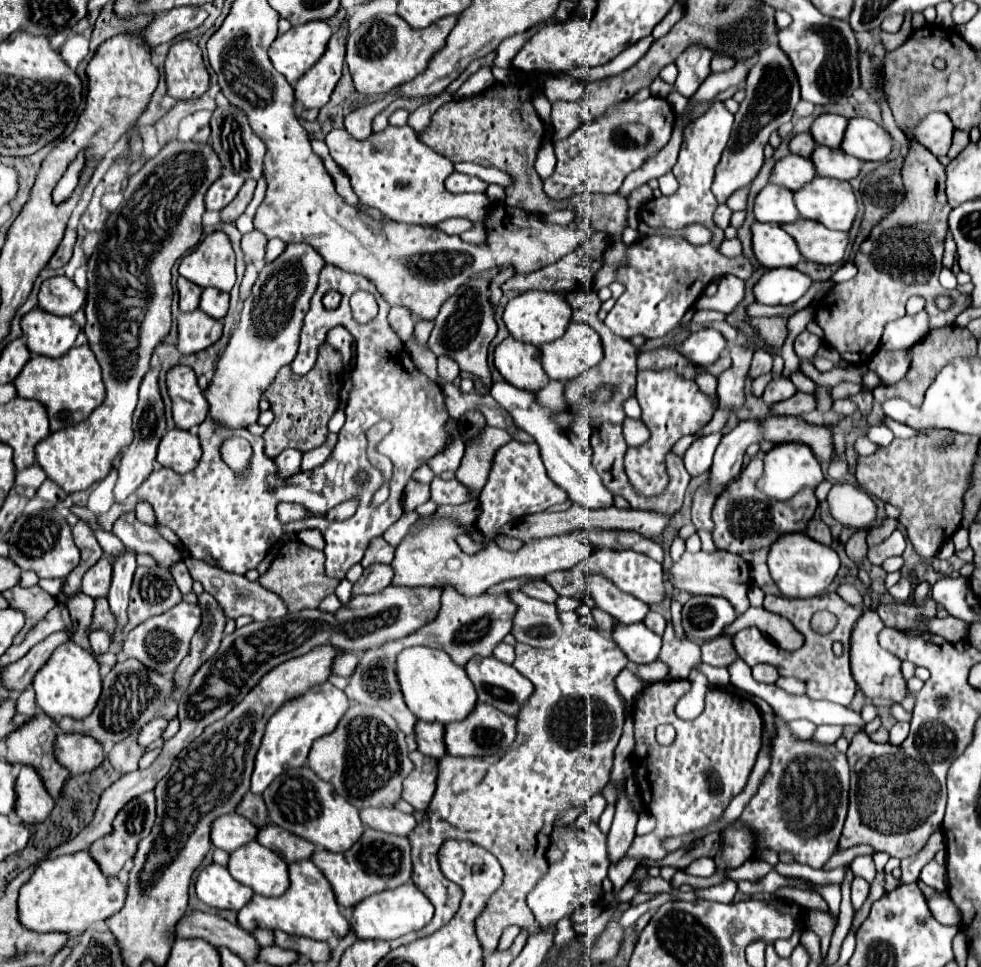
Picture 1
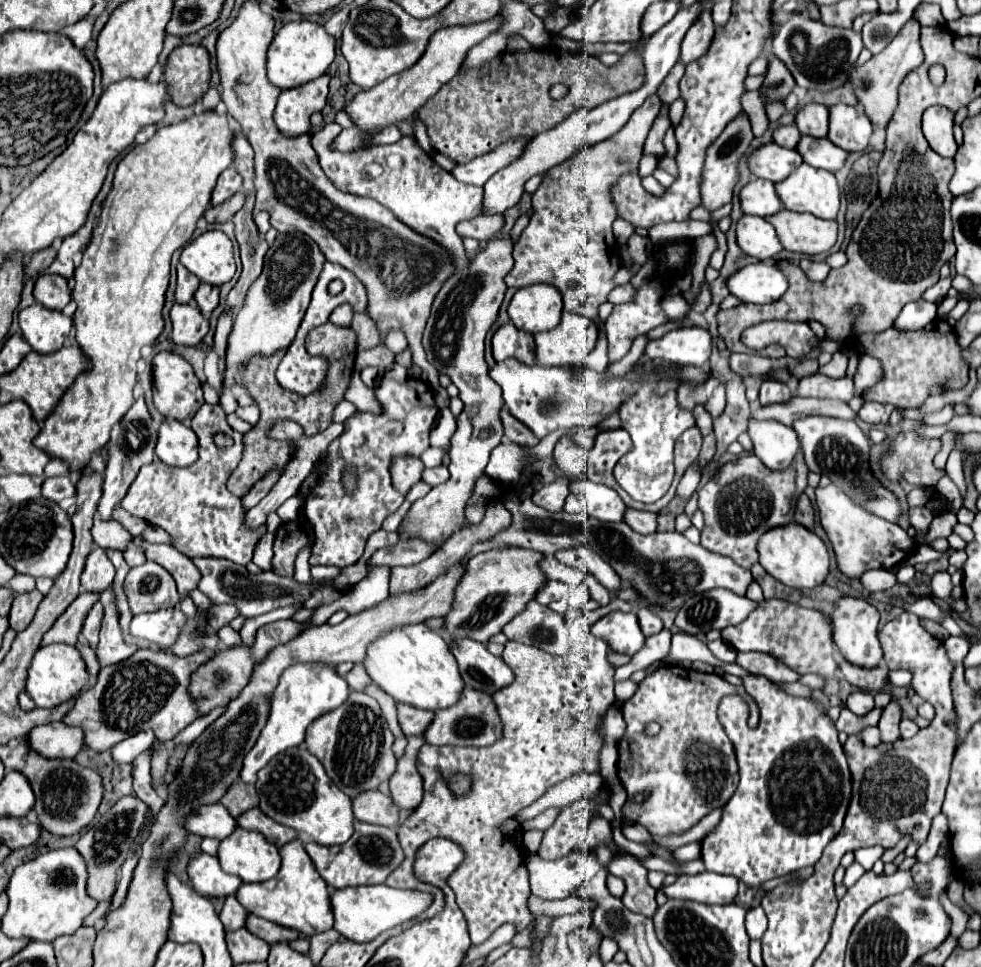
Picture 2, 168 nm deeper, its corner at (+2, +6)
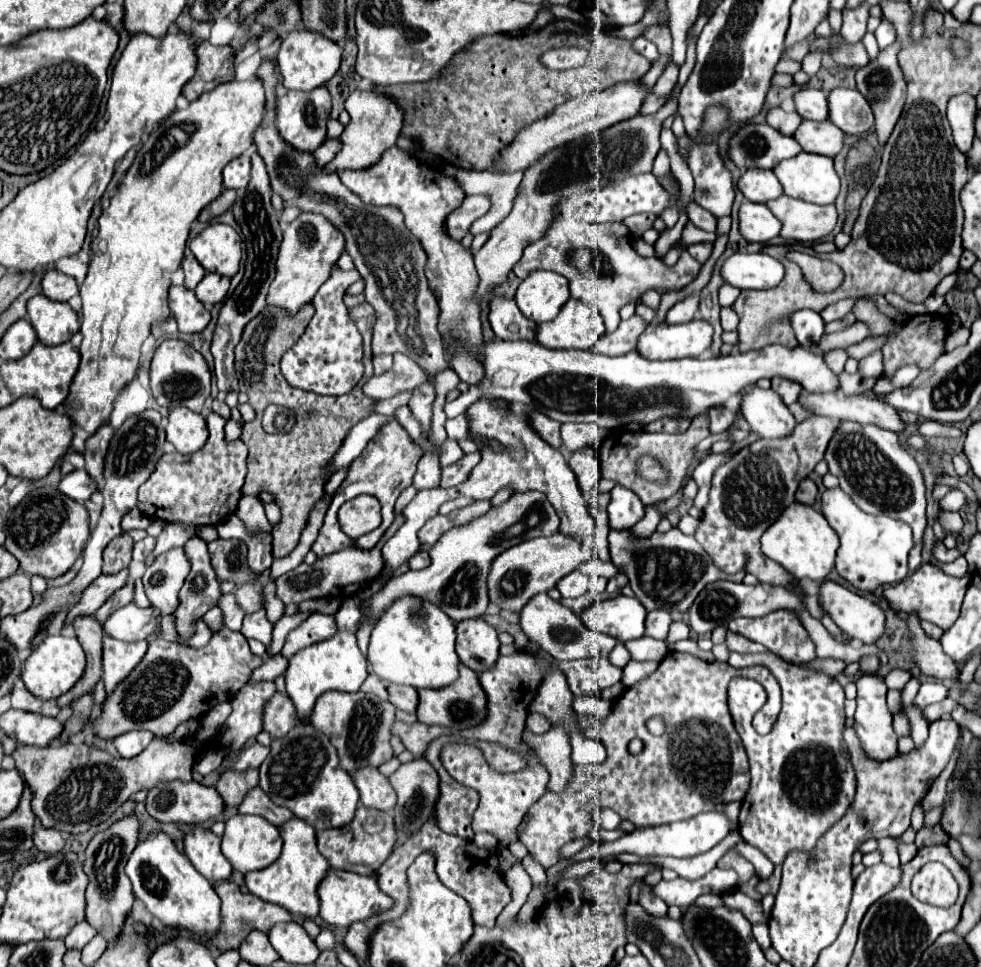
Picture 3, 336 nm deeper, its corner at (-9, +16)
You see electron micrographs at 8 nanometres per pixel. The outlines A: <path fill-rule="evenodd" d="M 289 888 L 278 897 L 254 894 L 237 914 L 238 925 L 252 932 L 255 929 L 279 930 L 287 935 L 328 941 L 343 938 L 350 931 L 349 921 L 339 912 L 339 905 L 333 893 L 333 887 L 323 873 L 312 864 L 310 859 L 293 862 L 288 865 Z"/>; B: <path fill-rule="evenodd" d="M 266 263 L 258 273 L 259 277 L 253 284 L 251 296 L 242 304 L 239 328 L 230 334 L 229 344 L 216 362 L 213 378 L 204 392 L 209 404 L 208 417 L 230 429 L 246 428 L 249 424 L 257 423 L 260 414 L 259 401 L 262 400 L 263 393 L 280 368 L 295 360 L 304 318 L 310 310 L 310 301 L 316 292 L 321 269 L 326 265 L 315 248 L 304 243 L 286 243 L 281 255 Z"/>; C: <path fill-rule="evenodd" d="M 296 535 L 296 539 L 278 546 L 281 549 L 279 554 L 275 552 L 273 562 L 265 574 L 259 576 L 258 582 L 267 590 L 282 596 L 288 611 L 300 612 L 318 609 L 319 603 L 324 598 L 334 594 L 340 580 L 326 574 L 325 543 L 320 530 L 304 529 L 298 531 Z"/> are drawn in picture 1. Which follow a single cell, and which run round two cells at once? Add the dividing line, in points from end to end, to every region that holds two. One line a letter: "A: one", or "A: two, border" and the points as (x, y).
A: one
B: one
C: two, border (296, 538), (310, 547), (323, 551)

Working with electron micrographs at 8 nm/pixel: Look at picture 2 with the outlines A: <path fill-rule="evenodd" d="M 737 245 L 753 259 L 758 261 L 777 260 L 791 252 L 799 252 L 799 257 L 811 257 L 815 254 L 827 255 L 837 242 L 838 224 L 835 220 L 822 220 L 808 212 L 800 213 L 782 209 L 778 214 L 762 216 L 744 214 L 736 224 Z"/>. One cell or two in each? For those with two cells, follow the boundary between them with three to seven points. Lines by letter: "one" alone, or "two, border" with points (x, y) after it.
A: two, border (766, 218), (772, 225), (785, 252)

